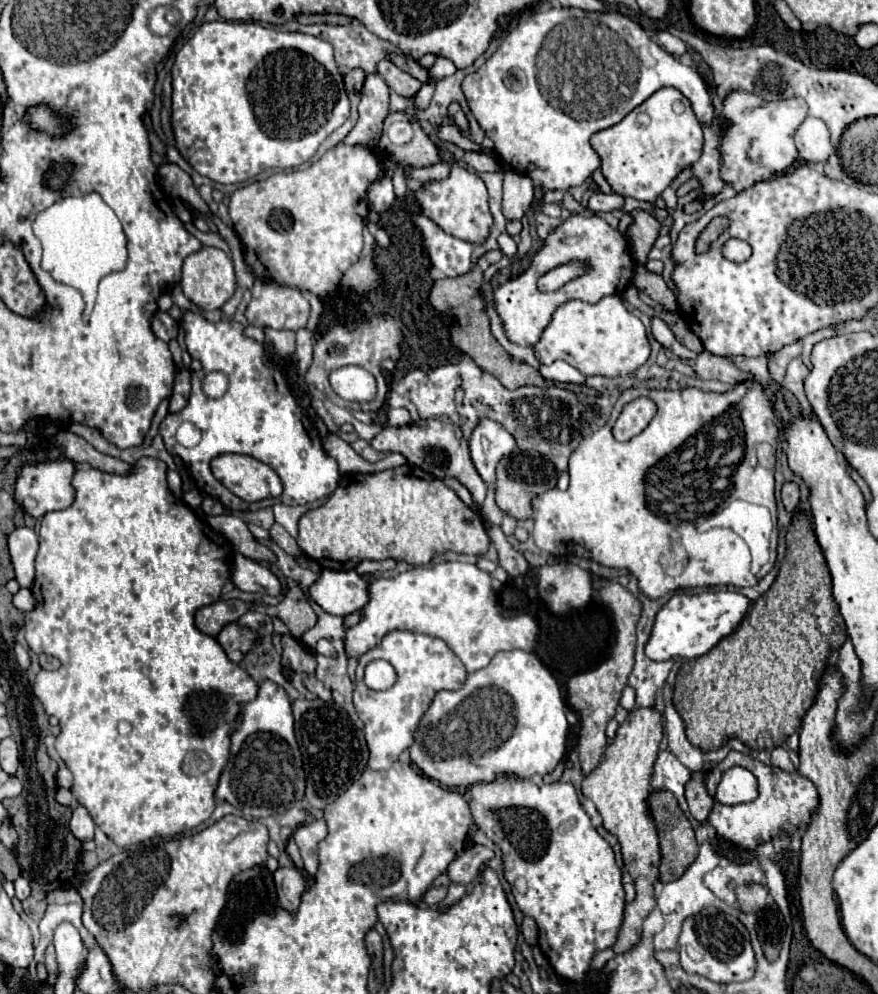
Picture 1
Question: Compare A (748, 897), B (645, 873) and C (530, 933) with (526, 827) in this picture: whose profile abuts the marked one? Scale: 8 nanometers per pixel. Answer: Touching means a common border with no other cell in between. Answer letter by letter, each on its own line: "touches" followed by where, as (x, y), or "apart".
A: apart
B: touches (620, 925)
C: touches (535, 925)

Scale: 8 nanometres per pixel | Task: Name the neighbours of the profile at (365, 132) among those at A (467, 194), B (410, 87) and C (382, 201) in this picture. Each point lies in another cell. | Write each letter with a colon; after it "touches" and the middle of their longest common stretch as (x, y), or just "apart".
A: apart
B: touches (384, 80)
C: apart

